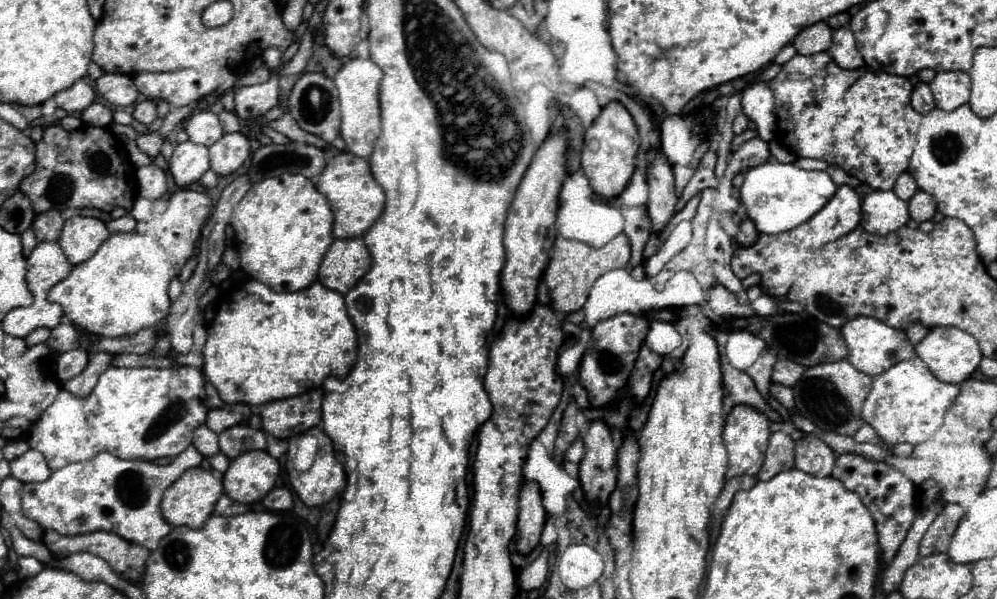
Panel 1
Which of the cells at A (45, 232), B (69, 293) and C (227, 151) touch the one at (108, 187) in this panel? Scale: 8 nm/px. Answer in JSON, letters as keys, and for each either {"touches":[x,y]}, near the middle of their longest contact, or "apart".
{"A":{"touches":[47,210]},"B":"apart","C":"apart"}

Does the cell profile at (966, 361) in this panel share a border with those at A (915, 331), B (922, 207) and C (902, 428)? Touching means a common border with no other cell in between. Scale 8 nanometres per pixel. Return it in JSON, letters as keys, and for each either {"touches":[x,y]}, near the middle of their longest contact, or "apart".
{"A":{"touches":[923,338]},"B":"apart","C":{"touches":[933,373]}}

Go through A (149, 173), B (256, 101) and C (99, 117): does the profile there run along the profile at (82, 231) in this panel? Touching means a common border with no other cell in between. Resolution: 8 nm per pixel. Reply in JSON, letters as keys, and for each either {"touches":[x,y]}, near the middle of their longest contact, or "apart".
{"A":"apart","B":"apart","C":"apart"}

